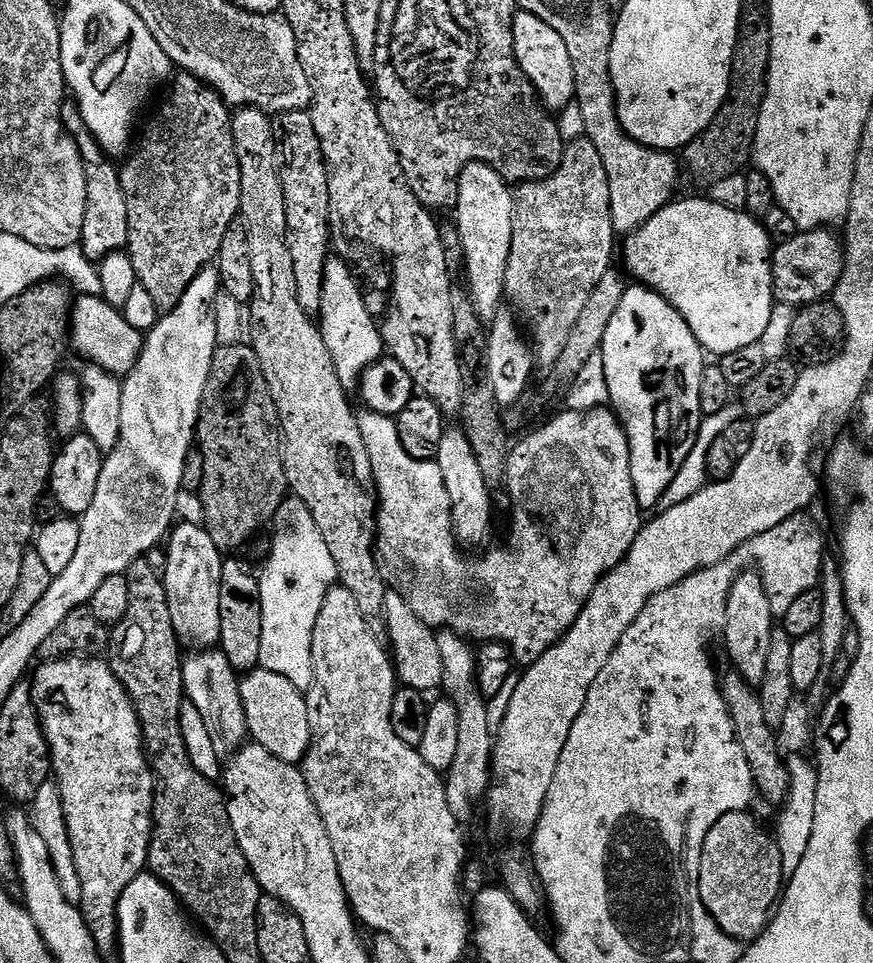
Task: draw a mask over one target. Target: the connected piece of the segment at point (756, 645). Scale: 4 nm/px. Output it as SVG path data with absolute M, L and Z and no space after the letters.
M744 570L736 577L735 583L732 584L732 590L728 595L728 622L726 625L726 633L728 632L728 640L733 652L736 654L736 662L740 666L740 672L745 681L752 680L763 681L769 675L768 659L772 656L772 627L777 627L778 616L772 613L773 597L770 595L770 589L766 583L765 577L759 571Z

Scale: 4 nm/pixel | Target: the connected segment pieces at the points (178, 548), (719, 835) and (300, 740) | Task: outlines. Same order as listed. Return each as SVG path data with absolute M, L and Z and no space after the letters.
M177 523L174 528L174 548L168 560L166 587L174 597L176 631L185 641L212 646L220 640L223 612L220 610L220 591L224 585L225 553L220 553L216 540L204 524Z
M751 811L731 812L722 818L710 830L704 847L704 861L700 871L700 887L704 889L704 902L720 927L741 942L751 942L762 935L786 891L786 857L780 849L780 842L772 832L768 833L754 817Z
M257 666L243 677L240 693L248 719L260 731L259 743L288 764L299 765L314 743L312 712L305 693L290 678L272 672L267 666Z

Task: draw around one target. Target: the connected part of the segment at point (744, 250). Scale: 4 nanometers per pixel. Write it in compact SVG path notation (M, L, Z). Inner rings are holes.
M677 199L675 202L667 204L662 210L658 210L658 214L654 214L654 218L650 218L650 222L646 222L641 228L631 233L625 239L628 240L625 244L623 241L622 256L624 252L624 260L628 263L629 270L640 279L637 281L641 285L657 290L661 295L672 300L698 335L701 345L709 353L717 352L721 358L727 358L734 352L741 352L743 348L750 348L753 344L761 343L763 335L766 334L766 328L771 322L773 309L778 304L778 296L774 291L774 243L772 244L771 238L768 237L767 230L760 225L763 223L747 211L739 212L738 209L731 208L728 204L719 204L716 200L679 200Z

